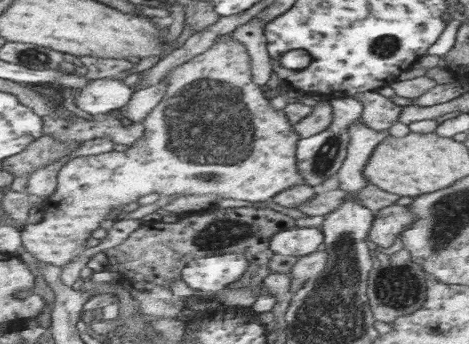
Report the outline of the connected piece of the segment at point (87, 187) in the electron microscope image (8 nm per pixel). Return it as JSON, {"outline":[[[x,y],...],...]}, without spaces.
{"outline":[[[226,34],[223,35],[222,41],[217,41],[206,53],[202,53],[193,57],[189,62],[183,63],[174,70],[168,72],[163,77],[163,83],[167,83],[167,94],[165,98],[156,106],[156,109],[150,113],[150,117],[146,119],[146,135],[143,135],[135,144],[132,144],[127,150],[104,152],[97,155],[78,156],[72,158],[64,167],[60,170],[57,177],[57,189],[54,195],[49,197],[50,203],[44,203],[42,207],[48,207],[44,213],[44,217],[39,222],[34,224],[28,224],[25,230],[22,231],[23,245],[25,249],[39,262],[46,262],[52,265],[64,267],[68,263],[72,263],[84,249],[86,249],[86,243],[88,239],[92,237],[92,231],[100,227],[102,221],[106,221],[110,211],[114,207],[120,207],[128,205],[132,201],[138,201],[146,195],[151,193],[162,195],[178,195],[188,196],[191,194],[206,196],[220,196],[224,199],[238,199],[238,201],[246,202],[258,202],[258,201],[270,201],[273,197],[276,197],[279,193],[286,191],[294,186],[306,184],[304,176],[299,170],[299,158],[297,157],[299,141],[301,135],[296,131],[295,124],[290,121],[290,118],[283,110],[276,110],[272,107],[270,99],[266,97],[266,91],[262,89],[261,85],[258,85],[254,81],[252,71],[252,56],[248,53],[246,45],[240,43],[238,39],[235,39],[235,35]]]}

